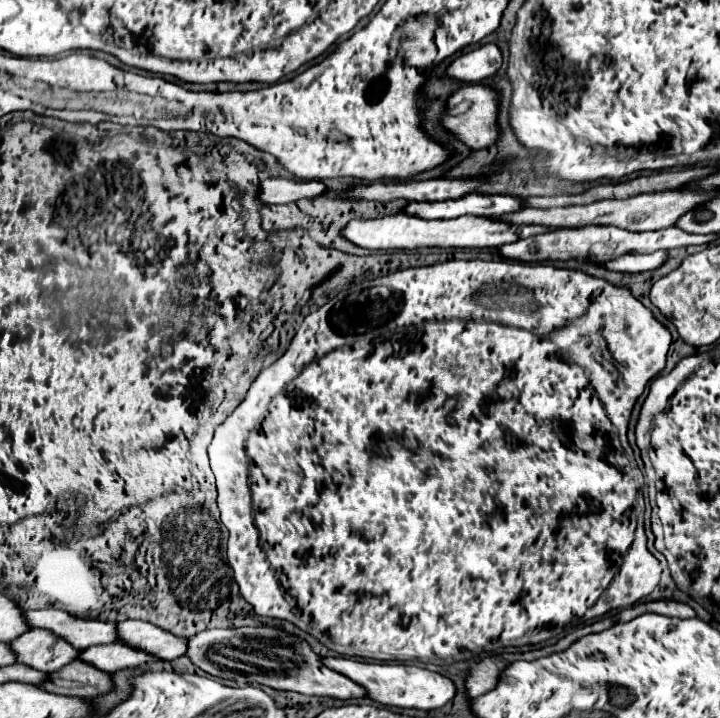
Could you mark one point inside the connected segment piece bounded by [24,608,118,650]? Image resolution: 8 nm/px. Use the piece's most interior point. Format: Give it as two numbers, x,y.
81,633

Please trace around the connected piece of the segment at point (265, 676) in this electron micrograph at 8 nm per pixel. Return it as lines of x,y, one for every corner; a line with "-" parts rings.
228,628
228,630
204,630
186,640
186,656
194,666
210,676
222,680
234,680
238,684
260,684
274,690
288,690
306,696
330,696
330,698
362,698
364,692
346,676
326,668
320,656
314,654
298,636
292,636
278,628

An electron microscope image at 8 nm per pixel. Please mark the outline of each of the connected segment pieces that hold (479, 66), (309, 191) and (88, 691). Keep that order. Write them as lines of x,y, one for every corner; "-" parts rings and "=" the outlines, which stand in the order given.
484,44
472,52
466,52
452,60
446,76
456,82
480,82
492,74
502,64
502,54
496,44
=
268,178
260,182
258,200
262,204
288,204
300,198
320,196
326,186
320,180
296,180
296,178
=
74,660
66,664
66,668
60,668
54,674
48,674
50,680
44,680
40,684
42,690
64,694
64,696
98,696
110,690
112,680
110,674
96,670
90,664
84,664
80,660

